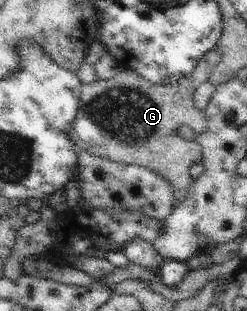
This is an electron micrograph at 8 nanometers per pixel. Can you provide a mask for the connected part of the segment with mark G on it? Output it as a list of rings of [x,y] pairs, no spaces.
[[[218,46],[210,49],[198,62],[194,71],[176,85],[150,83],[148,79],[144,79],[133,69],[122,69],[116,77],[109,80],[96,80],[90,84],[84,84],[81,89],[78,113],[76,113],[74,121],[72,121],[72,131],[69,133],[75,147],[78,151],[84,150],[90,155],[105,160],[128,165],[140,165],[140,167],[160,173],[162,177],[166,177],[170,181],[176,195],[176,205],[178,205],[188,195],[188,189],[194,183],[194,178],[190,175],[190,165],[202,161],[202,145],[194,140],[180,137],[177,129],[185,124],[194,130],[197,135],[206,131],[205,114],[196,107],[193,98],[194,92],[199,88],[199,85],[206,82],[212,75],[212,71],[220,63],[221,57]]]

